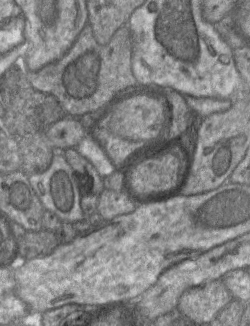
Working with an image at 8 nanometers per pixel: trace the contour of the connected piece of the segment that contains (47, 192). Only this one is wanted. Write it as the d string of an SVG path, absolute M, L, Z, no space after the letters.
M54 150L49 168L44 172L29 175L28 180L44 208L54 212L62 221L74 223L85 217L80 205L81 183L88 179L75 173L64 156L64 150Z

